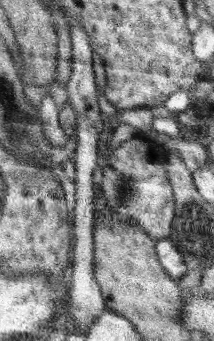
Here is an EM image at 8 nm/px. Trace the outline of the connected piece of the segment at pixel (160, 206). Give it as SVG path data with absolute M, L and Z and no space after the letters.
M142 134L120 143L118 149L110 155L104 180L102 181L102 204L116 217L128 221L144 230L155 241L168 238L172 232L172 221L175 215L175 200L172 183L164 170L166 159L170 154L144 137Z

